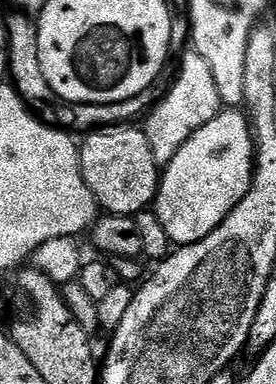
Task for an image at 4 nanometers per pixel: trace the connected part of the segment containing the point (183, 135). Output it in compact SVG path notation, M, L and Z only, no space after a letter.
M183 52L180 64L182 66L178 69L178 77L176 73L170 88L165 90L163 97L166 98L163 101L161 98L145 118L147 121L146 125L144 124L144 132L152 147L152 155L160 167L165 167L174 158L180 146L223 108L220 95L216 91L216 79L212 79L212 67L204 63L199 53Z

